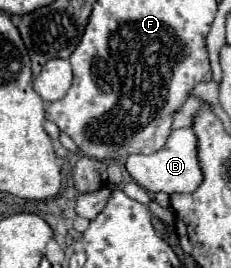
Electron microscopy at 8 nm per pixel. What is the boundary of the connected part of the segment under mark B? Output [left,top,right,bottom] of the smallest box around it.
[125,129,203,195]

